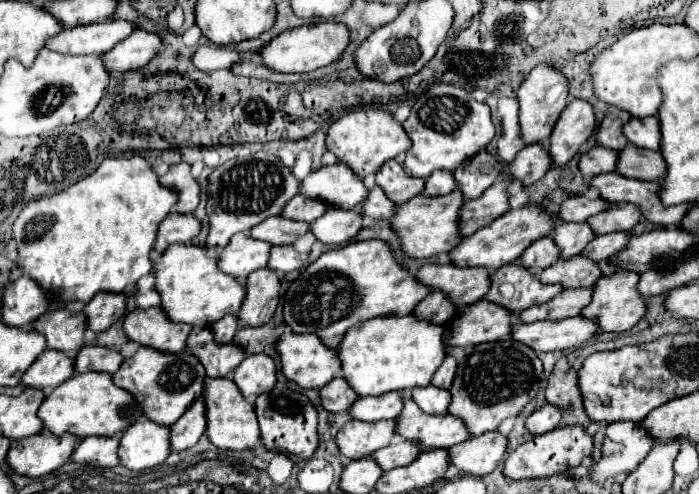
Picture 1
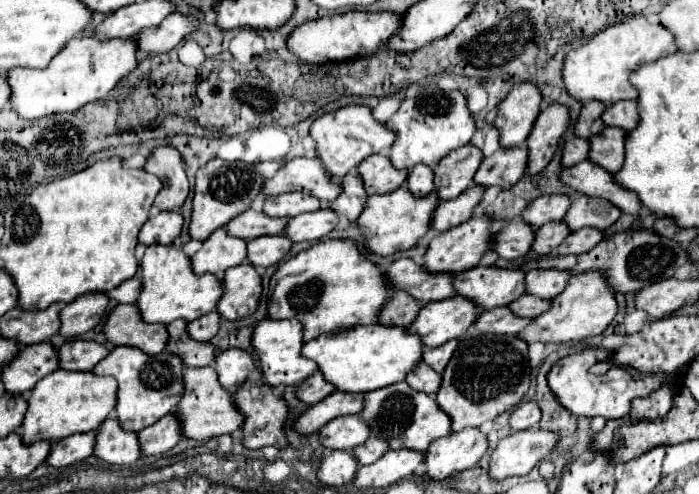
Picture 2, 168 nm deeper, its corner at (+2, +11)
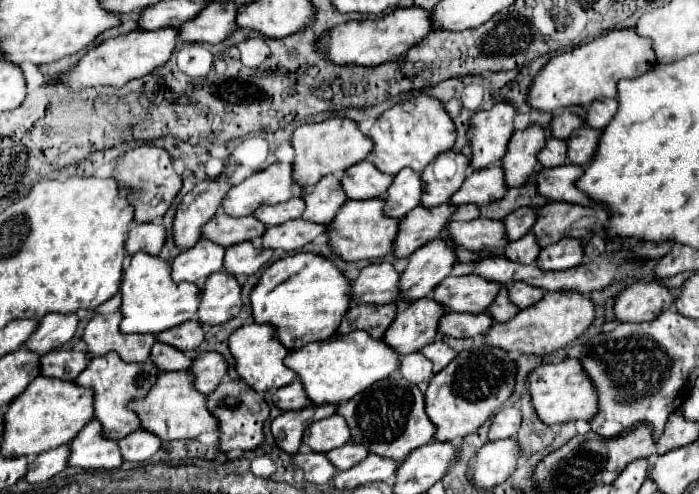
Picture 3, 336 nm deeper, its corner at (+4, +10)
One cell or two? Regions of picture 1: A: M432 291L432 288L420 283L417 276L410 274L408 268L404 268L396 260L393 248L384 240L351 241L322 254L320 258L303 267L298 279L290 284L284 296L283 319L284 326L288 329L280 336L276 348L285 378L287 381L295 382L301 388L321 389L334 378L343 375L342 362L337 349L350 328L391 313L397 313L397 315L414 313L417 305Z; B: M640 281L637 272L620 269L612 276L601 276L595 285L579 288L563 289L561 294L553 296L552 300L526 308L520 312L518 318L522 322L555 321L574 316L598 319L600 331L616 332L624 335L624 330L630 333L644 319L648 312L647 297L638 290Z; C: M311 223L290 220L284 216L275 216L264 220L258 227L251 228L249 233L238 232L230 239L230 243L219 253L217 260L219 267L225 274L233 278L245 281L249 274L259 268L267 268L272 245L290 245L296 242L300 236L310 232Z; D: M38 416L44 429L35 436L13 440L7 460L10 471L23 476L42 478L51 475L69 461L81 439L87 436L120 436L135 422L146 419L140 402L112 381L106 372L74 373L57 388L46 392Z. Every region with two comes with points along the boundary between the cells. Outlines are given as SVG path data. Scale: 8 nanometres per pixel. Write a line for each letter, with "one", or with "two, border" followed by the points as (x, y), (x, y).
A: two, border (287, 329), (294, 332), (316, 334), (325, 345), (336, 349)
B: two, border (595, 285), (591, 300), (581, 310), (581, 314)
C: two, border (248, 235), (267, 241), (271, 245)
D: two, border (44, 429), (58, 435), (70, 432), (80, 439)

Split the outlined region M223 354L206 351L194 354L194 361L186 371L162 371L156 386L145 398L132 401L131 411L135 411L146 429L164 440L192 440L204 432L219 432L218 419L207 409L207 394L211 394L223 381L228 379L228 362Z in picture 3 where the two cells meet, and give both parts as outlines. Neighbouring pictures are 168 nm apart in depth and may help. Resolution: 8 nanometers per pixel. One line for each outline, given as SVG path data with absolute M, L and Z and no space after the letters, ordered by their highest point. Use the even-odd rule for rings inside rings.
M206 351L194 354L191 362L191 375L195 377L195 389L203 395L211 394L223 381L228 379L228 362L223 354Z
M190 370L162 371L156 386L145 398L132 401L129 408L138 414L142 429L156 434L163 441L192 440L204 432L219 432L218 419L207 409L207 395L195 389L195 377Z

